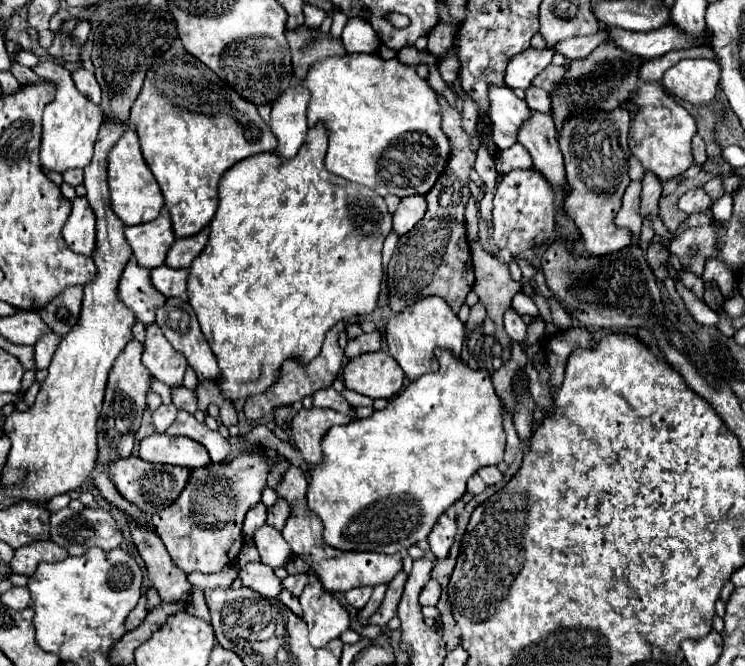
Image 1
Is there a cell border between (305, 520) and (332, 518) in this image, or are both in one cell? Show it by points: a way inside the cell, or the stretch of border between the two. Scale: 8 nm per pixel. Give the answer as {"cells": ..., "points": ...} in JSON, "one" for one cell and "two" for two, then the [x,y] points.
{"cells":"two","points":[[305,472],[309,481],[306,495],[308,507],[322,520],[324,526],[323,536],[327,544],[340,548],[342,551],[403,554]]}

